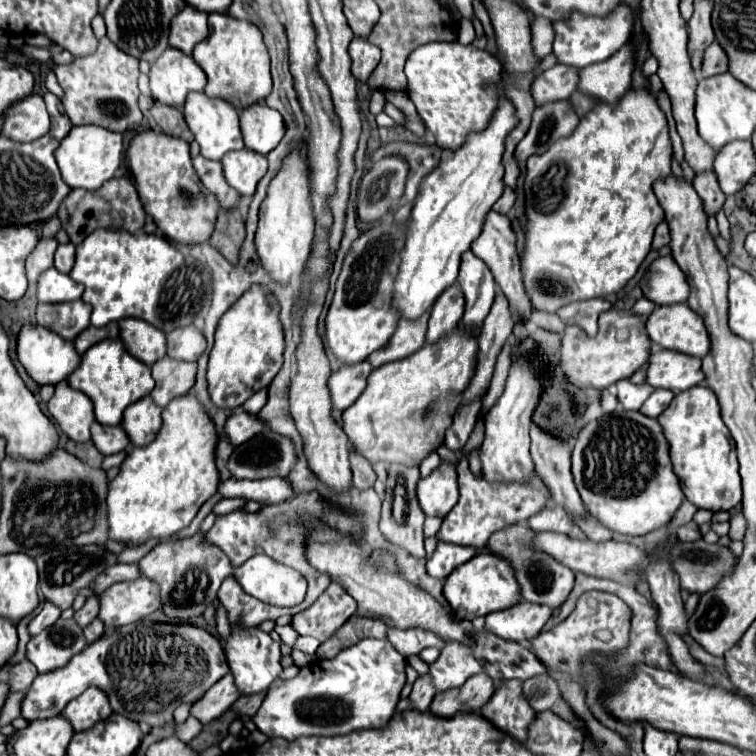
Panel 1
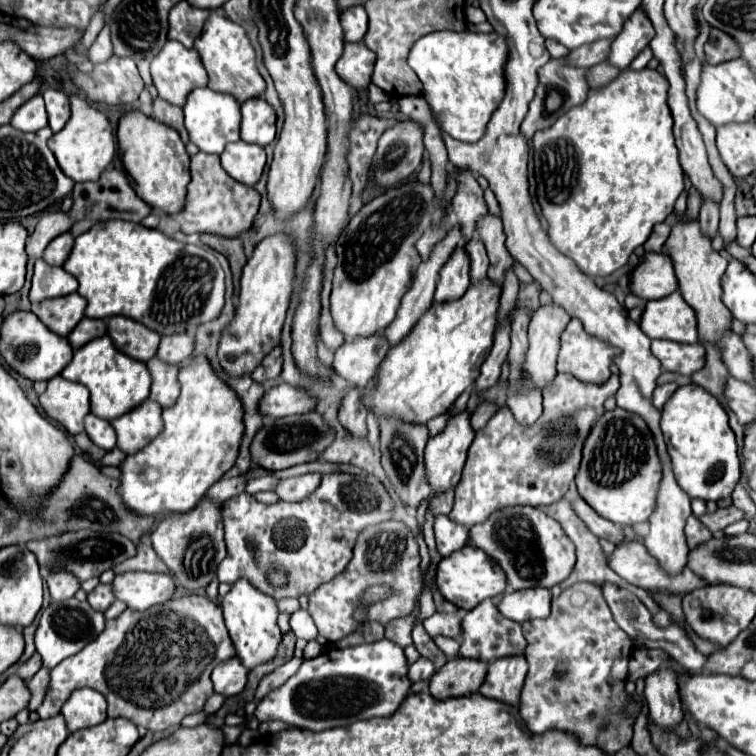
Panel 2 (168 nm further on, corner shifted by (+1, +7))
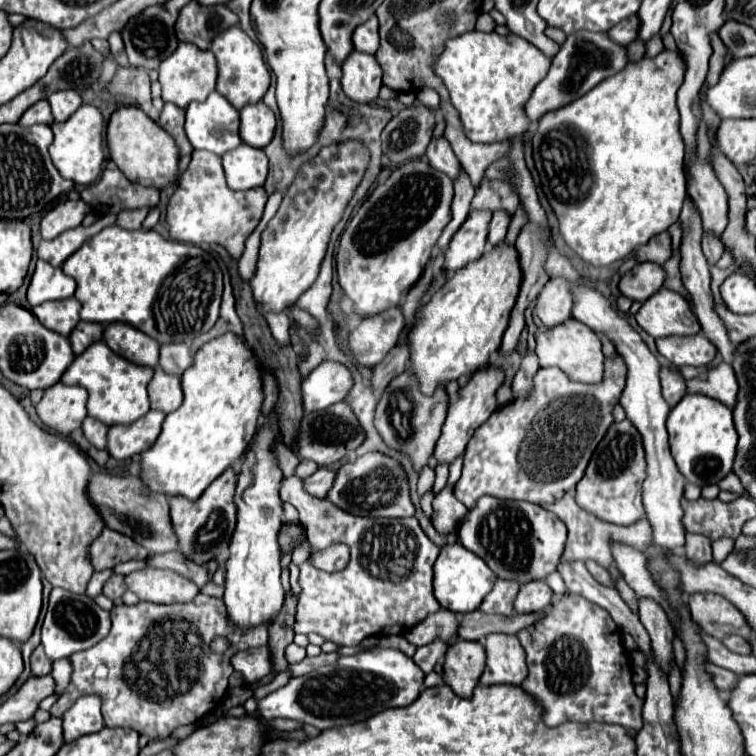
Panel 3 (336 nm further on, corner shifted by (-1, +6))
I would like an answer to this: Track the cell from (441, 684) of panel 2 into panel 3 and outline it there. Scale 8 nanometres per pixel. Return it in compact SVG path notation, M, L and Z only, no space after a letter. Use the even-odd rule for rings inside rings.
M460 638L446 652L446 662L444 662L446 684L458 696L470 698L474 686L478 684L484 672L484 666L486 666L484 646L480 642L468 642Z

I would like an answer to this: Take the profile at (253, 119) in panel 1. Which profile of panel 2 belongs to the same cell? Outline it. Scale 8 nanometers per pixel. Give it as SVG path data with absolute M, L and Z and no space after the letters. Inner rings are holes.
M248 99L242 103L242 125L240 125L242 141L256 143L266 147L276 137L276 113L272 105L264 99Z

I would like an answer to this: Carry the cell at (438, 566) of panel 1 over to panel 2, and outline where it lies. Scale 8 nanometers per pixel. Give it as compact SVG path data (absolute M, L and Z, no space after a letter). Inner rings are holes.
M438 515L434 521L434 535L436 535L436 547L442 557L448 557L450 553L462 549L468 545L468 527L458 525L450 521L446 515Z

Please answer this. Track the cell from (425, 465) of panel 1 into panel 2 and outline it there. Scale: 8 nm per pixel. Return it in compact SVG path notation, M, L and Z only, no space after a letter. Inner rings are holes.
M446 411L446 413L442 415L438 415L438 417L434 417L434 419L430 419L426 425L428 425L428 431L430 431L430 437L434 437L434 435L438 435L438 433L442 433L442 429L446 427L446 421L448 421L450 417L450 411Z

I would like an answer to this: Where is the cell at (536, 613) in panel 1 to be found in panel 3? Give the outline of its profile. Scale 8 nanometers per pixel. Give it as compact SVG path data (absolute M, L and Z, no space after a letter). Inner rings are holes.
M544 580L528 582L526 586L520 586L520 592L514 600L514 610L520 614L540 612L550 604L550 600L552 600L552 590Z

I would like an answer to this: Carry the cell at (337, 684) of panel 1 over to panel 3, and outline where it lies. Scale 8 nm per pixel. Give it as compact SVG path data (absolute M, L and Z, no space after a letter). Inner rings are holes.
M374 648L362 654L354 656L342 656L338 664L334 666L322 666L310 674L304 674L302 678L290 678L290 682L268 696L258 700L258 710L262 718L272 720L272 718L292 718L306 722L310 726L316 726L320 730L334 728L334 726L344 726L344 724L354 724L372 718L374 714L388 710L388 708L398 708L398 706L410 706L422 692L424 686L424 672L414 664L412 658L402 654L400 650L390 650L390 648Z

